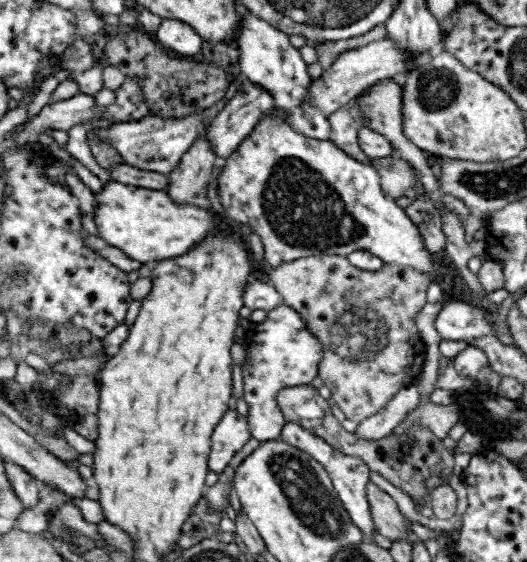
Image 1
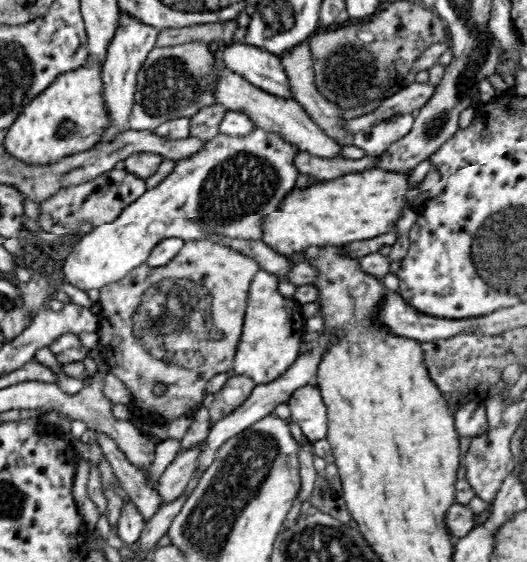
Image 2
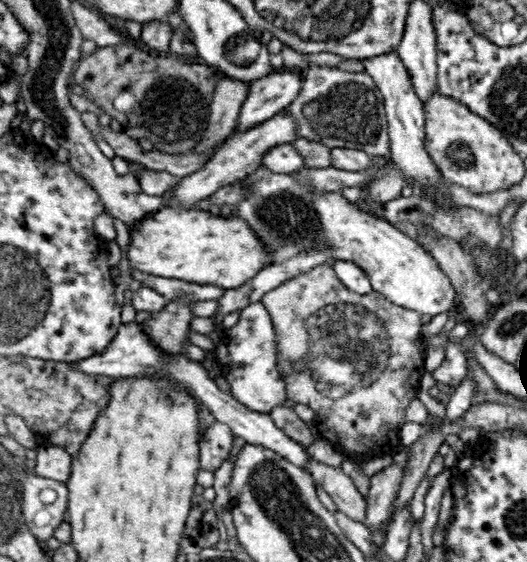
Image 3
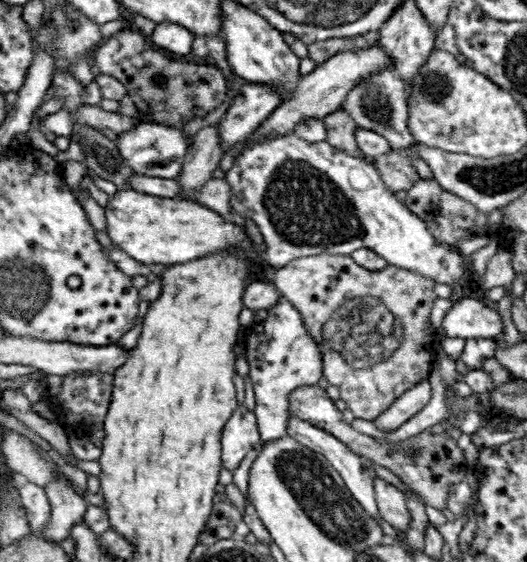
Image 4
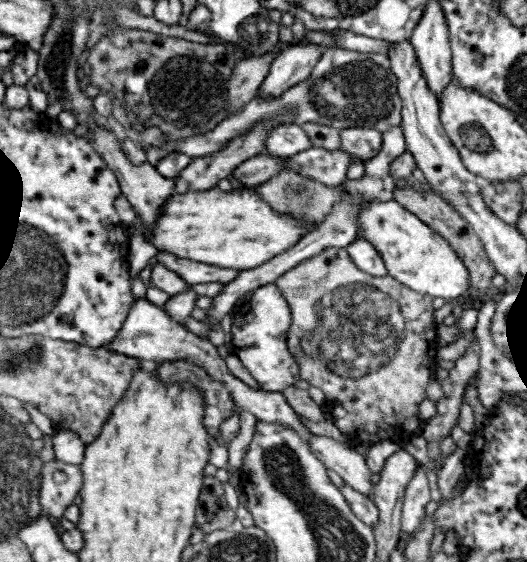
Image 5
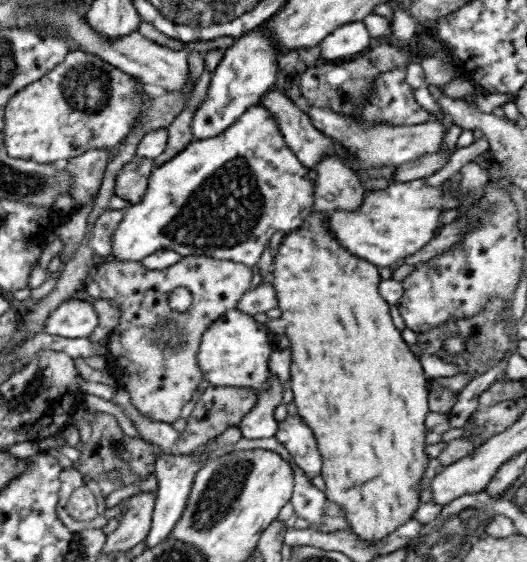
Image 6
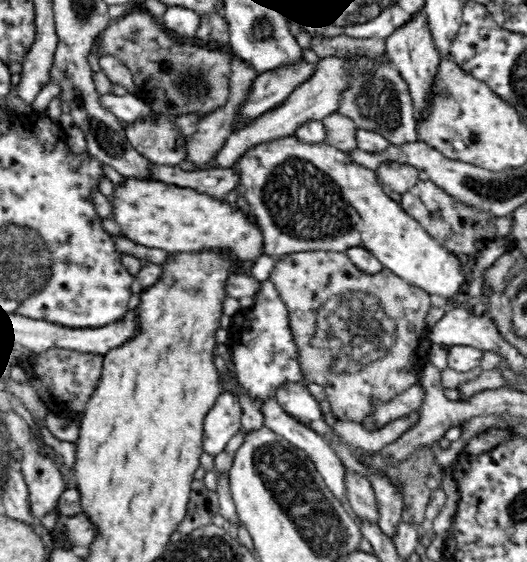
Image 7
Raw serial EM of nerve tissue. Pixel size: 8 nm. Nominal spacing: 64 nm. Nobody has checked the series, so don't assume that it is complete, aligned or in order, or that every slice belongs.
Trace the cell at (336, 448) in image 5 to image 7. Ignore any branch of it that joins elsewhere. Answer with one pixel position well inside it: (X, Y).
(359, 493)

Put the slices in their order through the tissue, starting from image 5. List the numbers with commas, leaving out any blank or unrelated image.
5, 3, 2, 7, 4, 1, 6

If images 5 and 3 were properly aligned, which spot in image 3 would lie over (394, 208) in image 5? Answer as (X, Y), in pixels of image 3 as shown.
(380, 226)

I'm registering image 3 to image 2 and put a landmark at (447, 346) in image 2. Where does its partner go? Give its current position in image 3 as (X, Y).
(75, 386)

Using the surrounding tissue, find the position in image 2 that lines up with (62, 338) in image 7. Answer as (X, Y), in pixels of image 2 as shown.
(467, 327)

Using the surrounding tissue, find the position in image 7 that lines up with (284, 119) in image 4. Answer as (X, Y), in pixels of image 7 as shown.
(288, 115)

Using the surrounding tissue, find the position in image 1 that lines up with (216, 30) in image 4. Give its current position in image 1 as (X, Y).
(220, 26)

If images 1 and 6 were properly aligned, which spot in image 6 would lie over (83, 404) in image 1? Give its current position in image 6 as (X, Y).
(443, 404)

